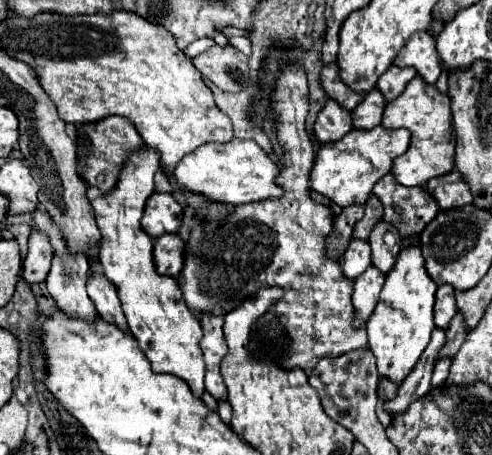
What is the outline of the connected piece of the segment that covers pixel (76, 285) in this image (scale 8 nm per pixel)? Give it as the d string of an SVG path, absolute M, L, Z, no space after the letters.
M37 208L33 212L33 222L31 222L33 228L39 228L43 232L47 232L51 236L51 244L53 244L53 250L55 250L55 256L53 256L53 264L51 264L51 270L47 274L47 290L49 294L55 298L57 306L61 312L65 314L71 314L71 318L79 318L79 320L85 320L85 322L97 322L99 320L99 314L93 306L93 302L89 300L87 296L87 276L89 276L89 262L85 258L85 254L77 254L73 256L67 246L65 246L65 240L61 236L61 230L51 222L49 214L43 212L41 208Z

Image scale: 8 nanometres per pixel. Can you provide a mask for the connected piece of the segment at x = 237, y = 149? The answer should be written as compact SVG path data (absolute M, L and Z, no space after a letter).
M233 138L225 144L205 144L187 154L175 168L173 176L185 190L205 194L213 202L225 202L231 206L261 202L269 198L283 198L285 190L277 186L277 174L281 168L269 158L269 154L253 140Z

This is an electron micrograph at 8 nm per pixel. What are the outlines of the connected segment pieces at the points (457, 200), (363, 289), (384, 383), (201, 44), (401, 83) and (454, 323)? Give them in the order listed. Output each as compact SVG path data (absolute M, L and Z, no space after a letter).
M453 170L445 176L431 178L427 182L427 190L433 194L433 198L437 198L437 204L441 206L441 210L459 208L459 206L473 202L469 184L465 182L465 178L461 178L461 172L457 172L457 170Z
M369 266L369 270L361 274L361 278L355 278L355 290L353 290L353 306L357 312L355 326L363 326L373 314L383 282L385 274L381 274L381 270L375 270L375 266Z
M383 378L379 382L377 396L379 396L381 402L389 402L389 400L393 400L397 396L397 390L399 390L399 386L393 386L393 382L389 382L389 378Z
M201 38L192 42L185 50L183 50L183 52L185 52L187 56L193 58L200 53L207 51L207 49L212 47L214 44L215 42L211 38Z
M391 66L385 74L381 74L381 78L377 80L377 88L381 90L381 94L385 96L387 102L395 100L403 90L405 86L409 84L409 80L415 76L417 72L413 68L397 68L397 66Z
M459 312L451 320L451 324L447 326L447 340L445 340L445 346L441 350L441 356L453 356L453 354L457 354L457 350L465 342L467 334L469 334L469 328L465 326L465 316Z

